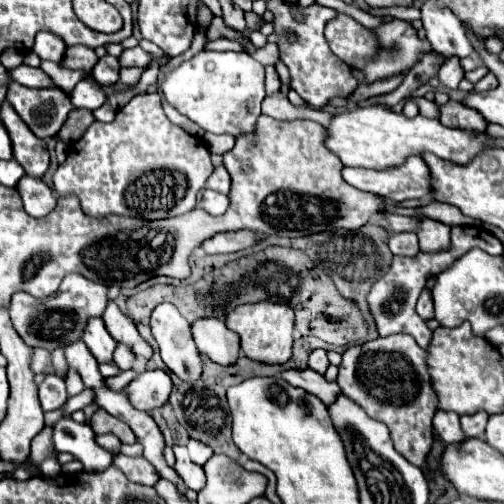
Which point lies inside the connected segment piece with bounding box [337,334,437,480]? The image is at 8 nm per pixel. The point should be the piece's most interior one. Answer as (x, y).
(396, 362)

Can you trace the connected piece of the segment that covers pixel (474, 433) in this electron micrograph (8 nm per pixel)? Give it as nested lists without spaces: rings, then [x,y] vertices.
[[[479,410],[475,414],[465,414],[461,416],[461,428],[467,438],[483,438],[487,420],[489,420],[489,414],[485,410]]]

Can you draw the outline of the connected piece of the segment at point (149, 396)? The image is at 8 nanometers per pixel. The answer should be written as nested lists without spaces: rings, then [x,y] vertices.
[[[149,370],[141,372],[135,380],[131,380],[123,388],[123,392],[127,394],[133,408],[149,412],[163,406],[161,402],[167,402],[171,388],[173,384],[169,374],[165,374],[163,370]]]

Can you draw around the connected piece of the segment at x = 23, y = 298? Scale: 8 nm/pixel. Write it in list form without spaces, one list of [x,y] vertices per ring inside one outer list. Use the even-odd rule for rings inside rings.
[[[69,274],[61,282],[59,290],[49,298],[39,300],[25,292],[15,294],[9,306],[9,314],[17,334],[23,338],[27,346],[41,346],[53,352],[55,348],[63,348],[65,344],[81,338],[81,332],[85,330],[85,320],[89,316],[101,316],[107,302],[107,286],[91,282],[81,274]]]

